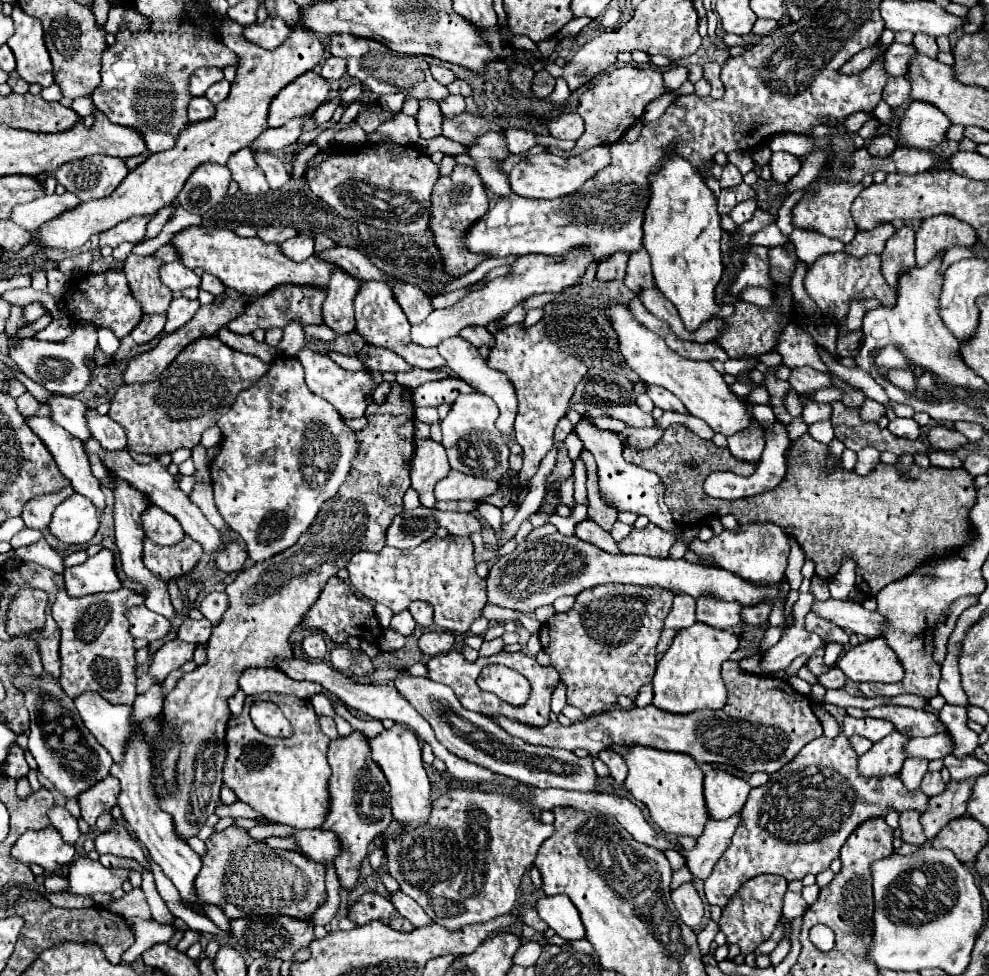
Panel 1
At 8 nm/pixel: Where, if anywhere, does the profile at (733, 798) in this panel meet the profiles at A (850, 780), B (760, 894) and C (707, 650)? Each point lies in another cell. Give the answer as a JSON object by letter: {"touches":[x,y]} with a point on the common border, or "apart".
{"A":{"touches":[746,800]},"B":"apart","C":"apart"}

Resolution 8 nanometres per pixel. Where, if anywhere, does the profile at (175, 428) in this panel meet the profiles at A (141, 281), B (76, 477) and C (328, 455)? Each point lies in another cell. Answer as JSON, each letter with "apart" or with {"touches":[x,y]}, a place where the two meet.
{"A":"apart","B":"apart","C":{"touches":[239,392]}}

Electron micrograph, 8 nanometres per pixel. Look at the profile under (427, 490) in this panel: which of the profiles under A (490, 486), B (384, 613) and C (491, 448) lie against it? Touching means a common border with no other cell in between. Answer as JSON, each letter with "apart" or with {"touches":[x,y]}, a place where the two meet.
{"A":{"touches":[437,483]},"B":"apart","C":{"touches":[446,454]}}

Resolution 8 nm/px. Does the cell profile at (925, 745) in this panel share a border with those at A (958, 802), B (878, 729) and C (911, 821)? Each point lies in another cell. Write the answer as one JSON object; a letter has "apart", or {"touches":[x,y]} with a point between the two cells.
{"A":"apart","B":"apart","C":"apart"}

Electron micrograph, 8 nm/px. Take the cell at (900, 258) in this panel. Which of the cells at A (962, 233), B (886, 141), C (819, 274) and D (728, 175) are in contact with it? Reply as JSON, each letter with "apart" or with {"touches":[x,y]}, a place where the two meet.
{"A":{"touches":[914,248]},"B":"apart","C":{"touches":[883,275]},"D":"apart"}

